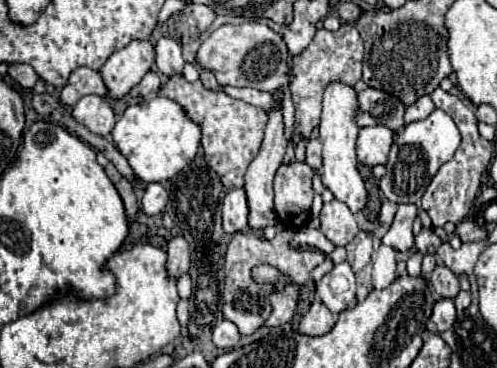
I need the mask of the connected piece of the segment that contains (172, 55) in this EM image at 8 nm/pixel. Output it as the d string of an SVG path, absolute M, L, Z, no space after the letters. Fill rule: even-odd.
M159 38L155 44L155 62L161 74L165 76L173 76L173 74L181 74L183 70L183 56L181 56L181 46L177 40L173 38Z

